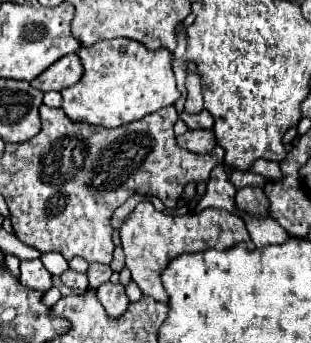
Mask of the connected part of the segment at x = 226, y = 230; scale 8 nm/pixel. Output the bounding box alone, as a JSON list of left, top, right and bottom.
[119,200,251,304]

